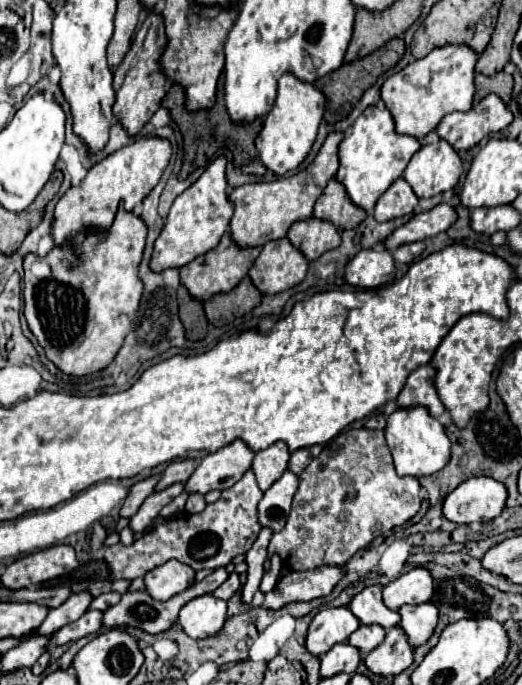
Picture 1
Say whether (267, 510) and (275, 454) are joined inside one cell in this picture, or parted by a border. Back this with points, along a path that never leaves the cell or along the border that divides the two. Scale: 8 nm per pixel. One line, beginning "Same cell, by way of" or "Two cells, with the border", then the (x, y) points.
Two cells, with the border (263, 492), (270, 489), (288, 470)

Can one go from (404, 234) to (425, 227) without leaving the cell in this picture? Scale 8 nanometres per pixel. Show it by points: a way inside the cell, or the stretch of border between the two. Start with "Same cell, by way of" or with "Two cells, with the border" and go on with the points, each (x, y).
Same cell, by way of (419, 232)

